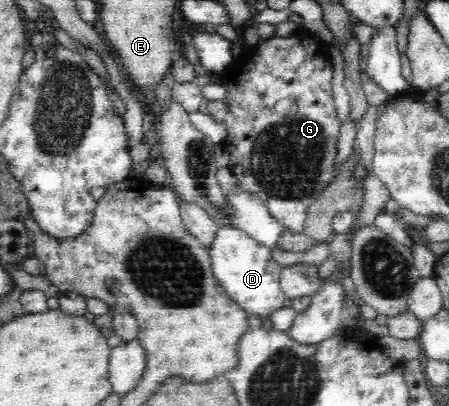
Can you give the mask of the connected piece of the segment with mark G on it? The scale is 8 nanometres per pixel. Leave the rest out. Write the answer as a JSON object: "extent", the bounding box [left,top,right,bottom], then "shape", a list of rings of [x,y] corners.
{"extent":[200,37,341,234],"shape":[[[272,37],[233,61],[220,75],[219,83],[225,88],[223,99],[204,99],[200,105],[200,111],[225,130],[221,144],[225,151],[229,151],[229,168],[235,173],[237,185],[260,199],[272,219],[295,234],[303,231],[309,205],[321,195],[336,173],[335,156],[341,122],[334,104],[333,74],[327,58],[327,47],[314,43],[311,37]]]}

